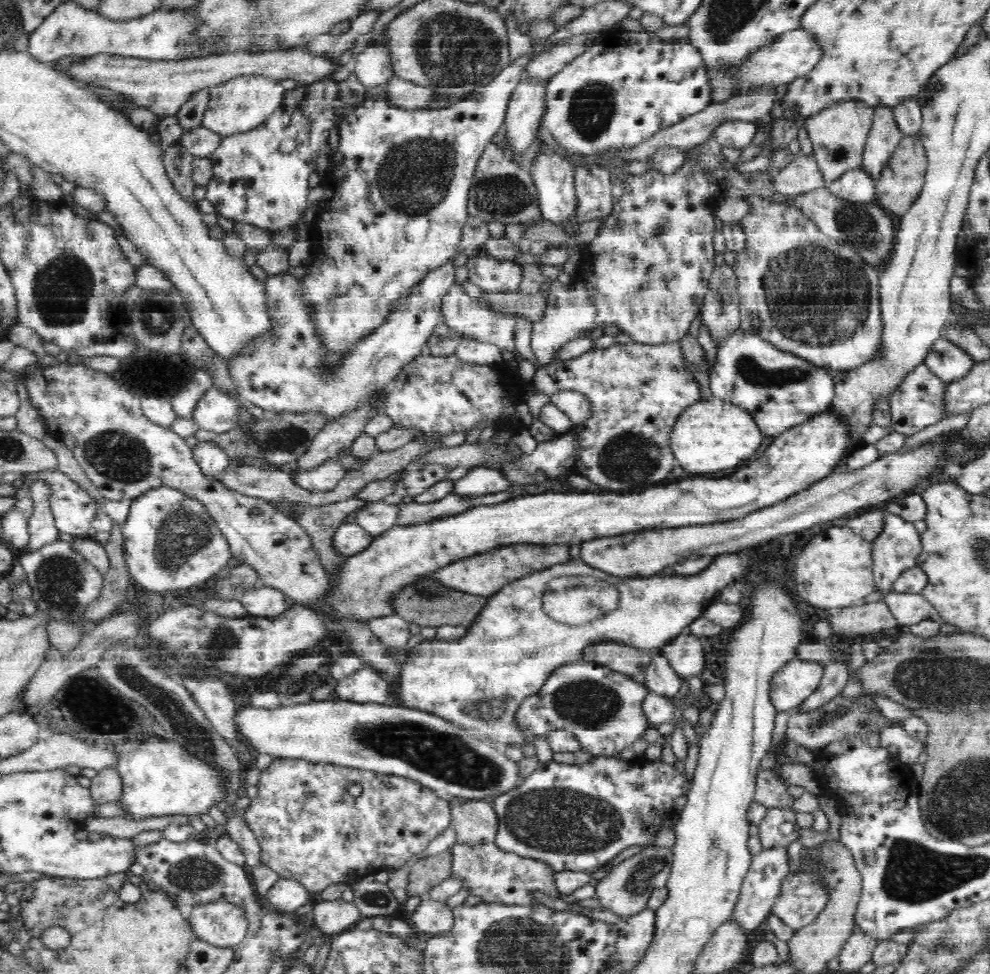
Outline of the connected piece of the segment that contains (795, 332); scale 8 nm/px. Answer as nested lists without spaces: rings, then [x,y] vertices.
[[[749,195],[745,199],[750,208],[739,225],[746,235],[746,244],[740,252],[736,252],[735,262],[731,265],[737,278],[739,328],[830,372],[848,371],[876,357],[884,329],[878,270],[851,246],[828,238],[800,209],[788,203],[772,203],[757,195]]]

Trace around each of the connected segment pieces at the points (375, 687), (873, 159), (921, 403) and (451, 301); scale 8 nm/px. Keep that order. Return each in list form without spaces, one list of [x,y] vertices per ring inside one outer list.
[[[362,668],[334,686],[336,699],[353,703],[384,704],[388,700],[390,682],[383,680],[372,668]]]
[[[874,108],[873,124],[864,145],[862,169],[878,181],[882,169],[903,139],[891,108]]]
[[[926,363],[919,364],[900,383],[898,390],[891,392],[889,400],[891,430],[909,437],[916,432],[920,432],[925,426],[936,424],[948,417],[946,413],[946,392],[946,383],[934,375],[930,368],[926,366]]]
[[[454,283],[444,296],[441,312],[442,321],[452,329],[454,337],[460,333],[462,338],[488,342],[501,348],[507,355],[517,355],[516,347],[514,347],[514,335],[519,316],[516,313],[502,313],[484,308],[464,291],[462,285],[457,283]]]

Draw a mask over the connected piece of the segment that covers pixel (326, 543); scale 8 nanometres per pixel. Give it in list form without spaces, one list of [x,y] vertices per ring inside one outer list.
[[[355,496],[343,501],[319,504],[318,506],[300,505],[290,501],[279,500],[280,508],[289,508],[294,514],[293,519],[306,530],[308,537],[312,539],[312,547],[320,557],[320,563],[326,571],[326,575],[332,577],[345,558],[333,547],[333,537],[343,523],[346,516],[366,506],[366,502]]]

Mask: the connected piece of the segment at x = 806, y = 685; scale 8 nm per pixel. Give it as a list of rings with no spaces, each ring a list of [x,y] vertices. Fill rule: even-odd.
[[[792,659],[772,676],[772,704],[777,711],[801,705],[816,688],[819,688],[823,678],[824,668],[820,663]]]

